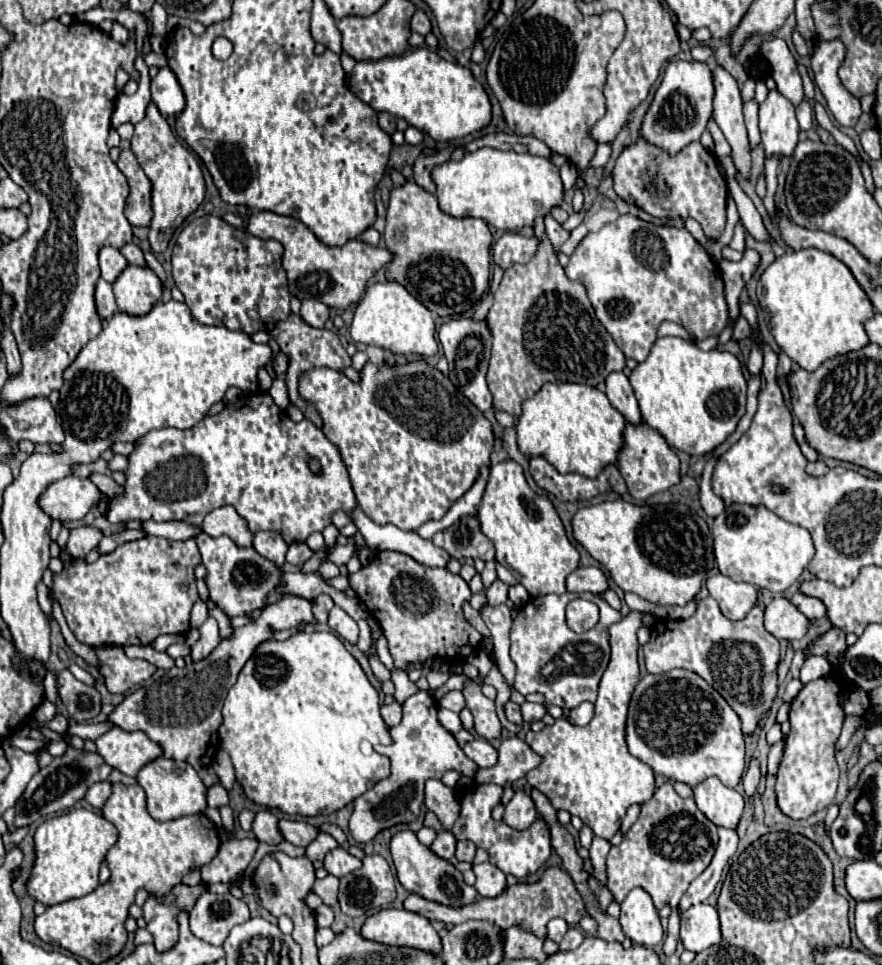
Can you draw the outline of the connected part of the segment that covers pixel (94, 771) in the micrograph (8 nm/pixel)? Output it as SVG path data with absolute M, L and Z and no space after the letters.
M66 739L66 741L68 741L68 753L64 757L54 759L48 767L40 769L32 777L32 781L28 783L22 797L18 799L18 803L14 807L16 809L16 817L14 817L14 827L16 829L26 827L34 821L40 821L40 817L72 809L84 797L84 793L90 785L94 785L98 781L104 781L110 775L112 767L106 765L98 753L86 753L86 751L74 753L76 749L70 747L70 739Z

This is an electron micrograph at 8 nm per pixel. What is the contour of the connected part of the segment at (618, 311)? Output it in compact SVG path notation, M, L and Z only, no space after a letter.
M620 215L614 223L608 223L600 231L588 233L582 239L582 243L570 255L566 275L586 287L600 323L612 335L622 353L638 363L648 357L662 321L674 321L682 325L700 341L718 335L730 323L720 269L686 229L656 227L632 215Z

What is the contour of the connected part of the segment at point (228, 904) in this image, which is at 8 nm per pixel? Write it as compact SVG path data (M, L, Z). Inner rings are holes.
M202 893L190 911L190 931L210 945L222 945L230 929L244 923L248 917L250 913L246 903L230 893Z

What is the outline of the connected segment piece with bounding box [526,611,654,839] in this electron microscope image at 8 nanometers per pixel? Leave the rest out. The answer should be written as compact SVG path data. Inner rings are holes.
M630 611L622 621L608 629L612 647L610 663L600 679L596 715L586 727L570 725L564 717L540 733L528 731L526 743L542 757L542 763L530 771L530 785L536 787L554 803L556 809L566 809L578 815L594 835L612 839L620 829L626 809L632 803L644 803L654 793L654 773L648 765L628 753L624 741L624 725L632 691L640 680L638 664L638 629L642 627L642 613Z

